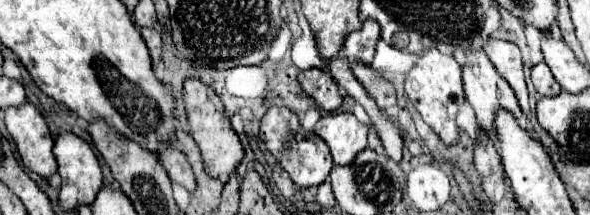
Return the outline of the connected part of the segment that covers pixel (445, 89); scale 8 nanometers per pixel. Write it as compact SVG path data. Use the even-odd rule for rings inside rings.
M425 49L419 55L419 63L407 73L405 93L415 109L421 113L423 121L441 137L445 145L459 143L459 127L455 123L455 117L465 101L465 91L461 81L461 67L451 55L443 55L437 49Z

